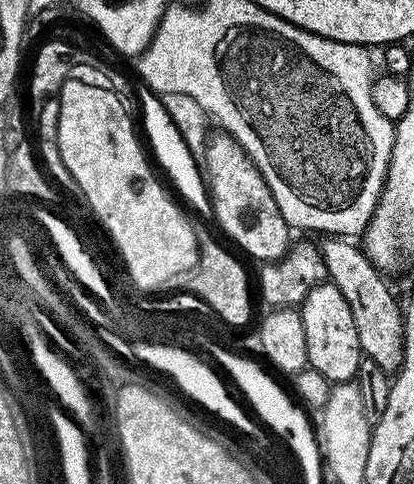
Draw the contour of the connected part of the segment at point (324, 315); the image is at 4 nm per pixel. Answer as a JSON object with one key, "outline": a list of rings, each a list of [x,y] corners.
{"outline":[[[331,280],[319,282],[306,296],[299,307],[302,316],[302,328],[306,328],[306,352],[308,366],[322,372],[329,384],[350,382],[357,376],[362,363],[362,351],[358,340],[358,328],[354,324],[354,316],[350,312],[350,304],[346,304],[346,296],[338,292]]]}

